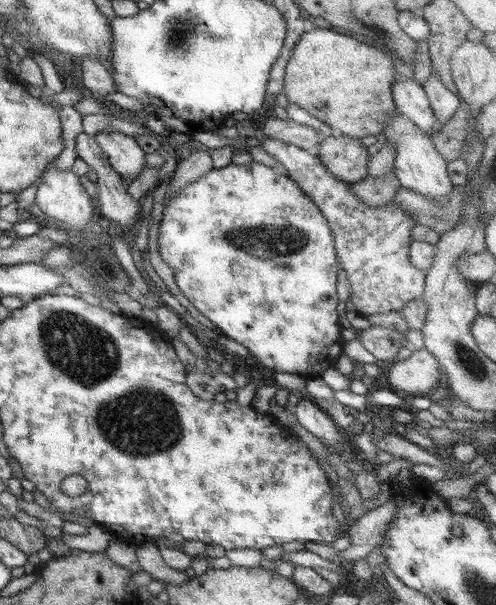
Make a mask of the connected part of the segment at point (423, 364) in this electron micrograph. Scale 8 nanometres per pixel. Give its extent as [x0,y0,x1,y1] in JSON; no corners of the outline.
[388,348,443,395]

